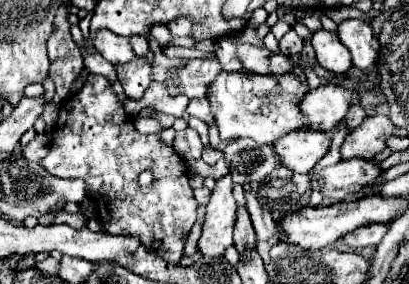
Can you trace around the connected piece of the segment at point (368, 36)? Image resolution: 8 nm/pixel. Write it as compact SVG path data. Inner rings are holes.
M348 19L338 25L338 37L342 45L352 53L352 65L360 71L368 71L376 61L374 33L366 21Z

